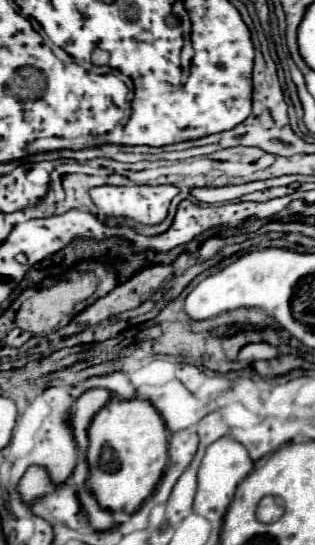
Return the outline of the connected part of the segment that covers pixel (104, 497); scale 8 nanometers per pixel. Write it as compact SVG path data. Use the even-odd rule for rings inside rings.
M112 398L112 402L92 418L86 452L90 466L88 484L100 506L106 510L122 510L126 514L132 514L142 506L167 466L169 436L158 410L142 398Z

